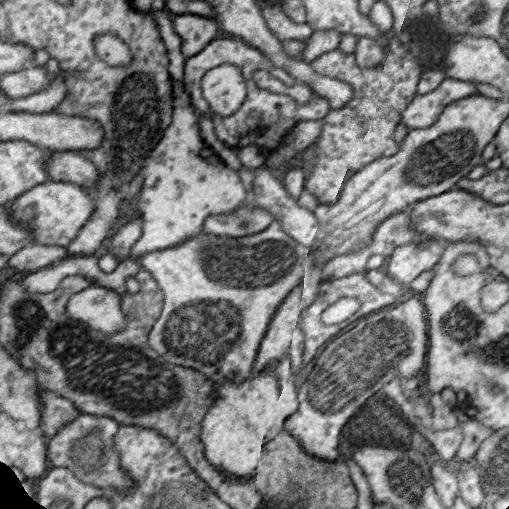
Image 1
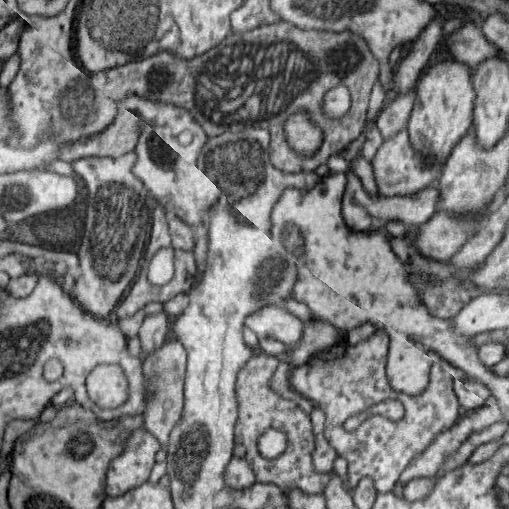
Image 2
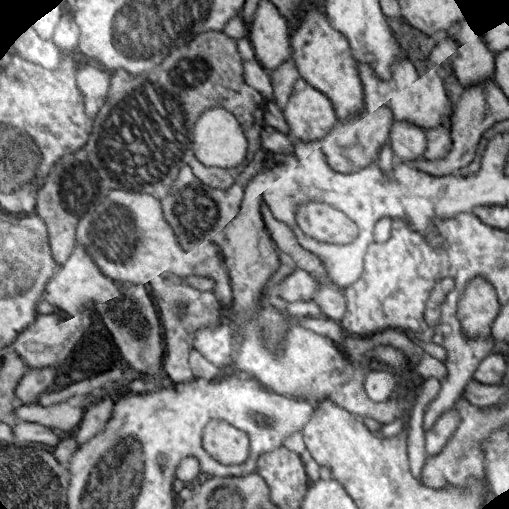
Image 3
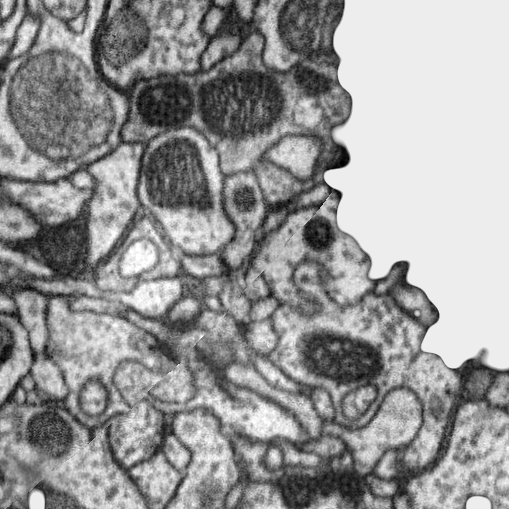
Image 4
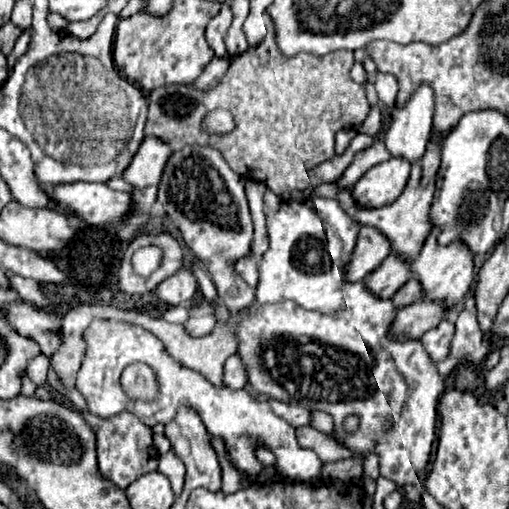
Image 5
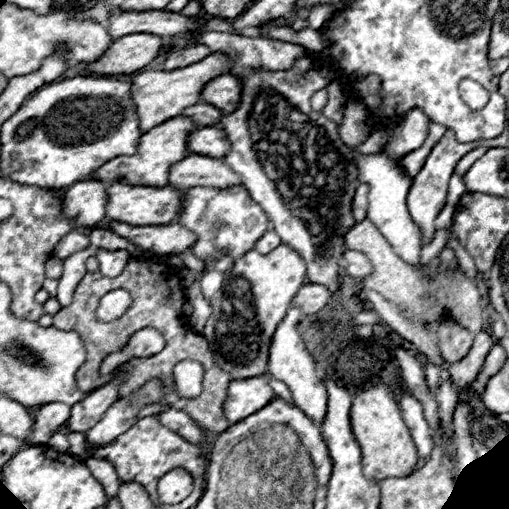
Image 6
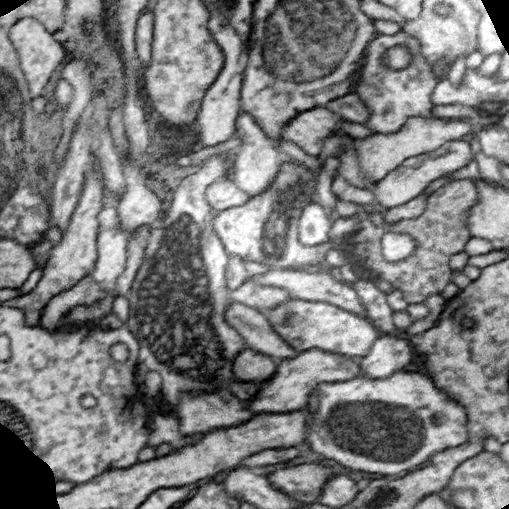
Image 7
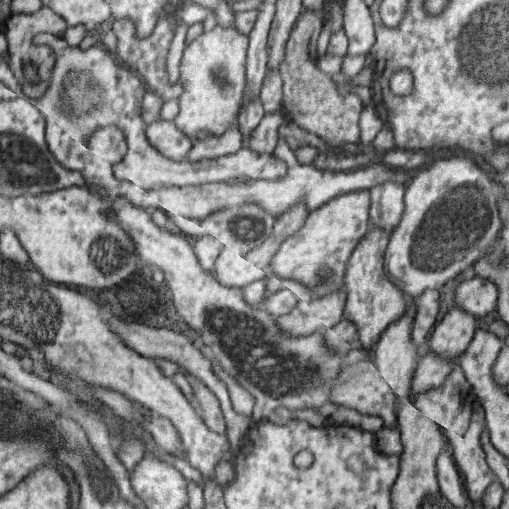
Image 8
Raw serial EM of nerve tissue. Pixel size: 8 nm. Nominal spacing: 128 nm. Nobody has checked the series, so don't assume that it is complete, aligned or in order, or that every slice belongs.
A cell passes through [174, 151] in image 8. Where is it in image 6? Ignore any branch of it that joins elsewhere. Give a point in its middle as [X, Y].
[244, 397]

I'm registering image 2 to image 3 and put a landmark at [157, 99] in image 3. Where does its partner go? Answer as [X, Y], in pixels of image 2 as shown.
[275, 64]

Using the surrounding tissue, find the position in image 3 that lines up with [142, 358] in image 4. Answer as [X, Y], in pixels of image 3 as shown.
[244, 387]

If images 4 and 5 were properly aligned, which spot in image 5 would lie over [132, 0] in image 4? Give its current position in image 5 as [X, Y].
[142, 2]

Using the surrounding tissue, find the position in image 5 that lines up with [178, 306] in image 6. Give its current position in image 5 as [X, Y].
[273, 175]

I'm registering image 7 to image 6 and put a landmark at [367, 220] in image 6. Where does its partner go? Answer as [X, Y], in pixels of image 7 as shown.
[137, 257]

